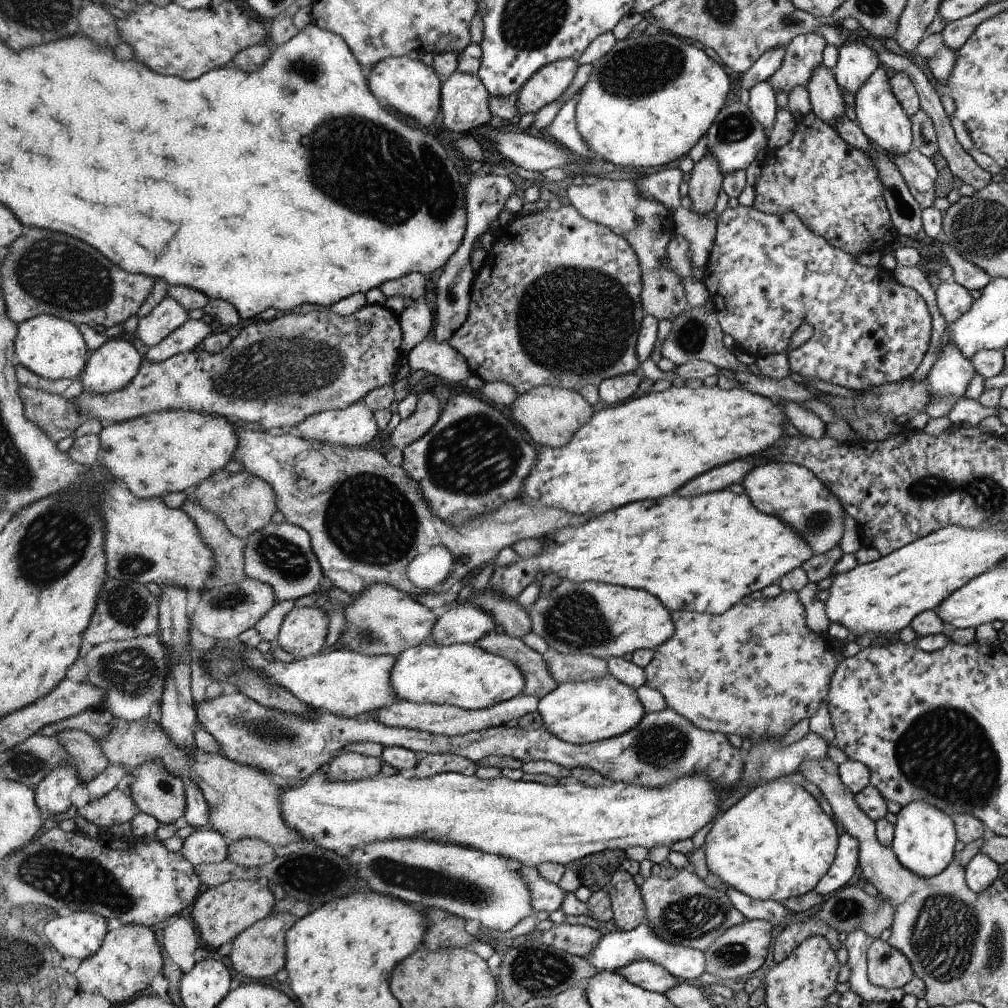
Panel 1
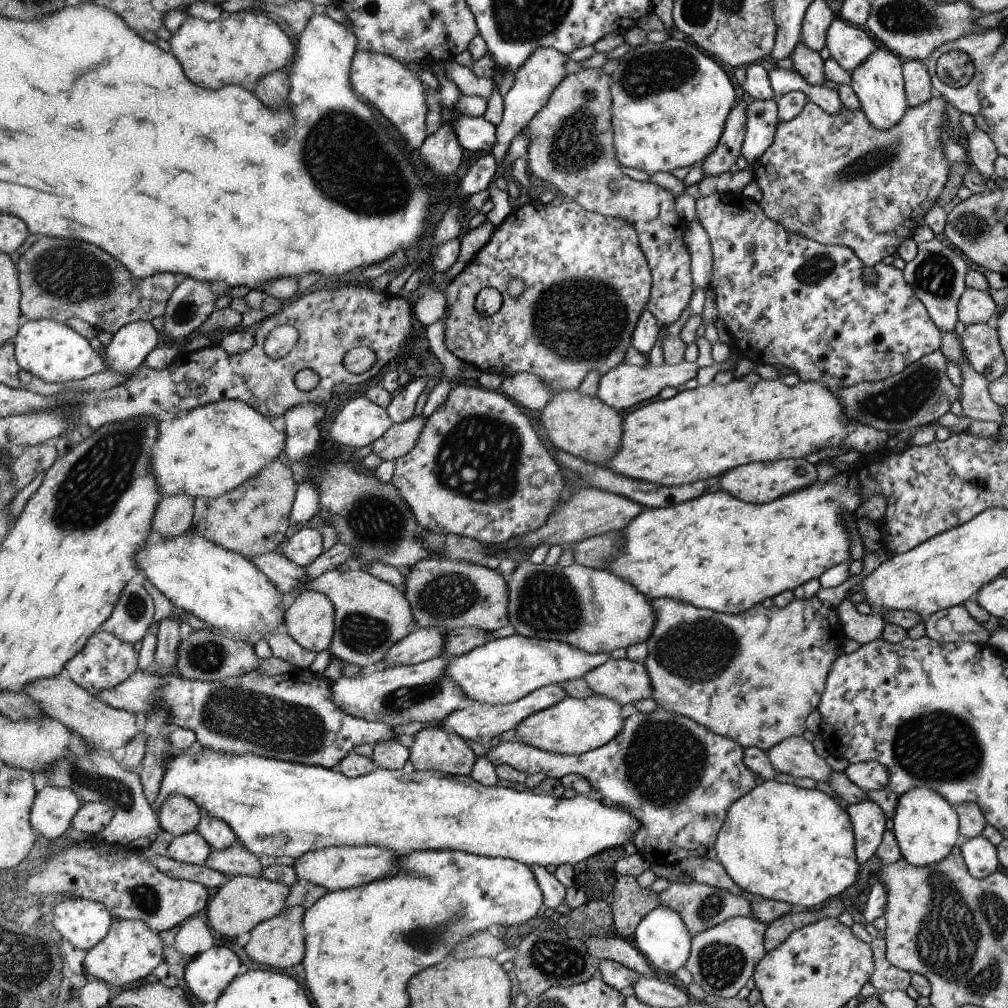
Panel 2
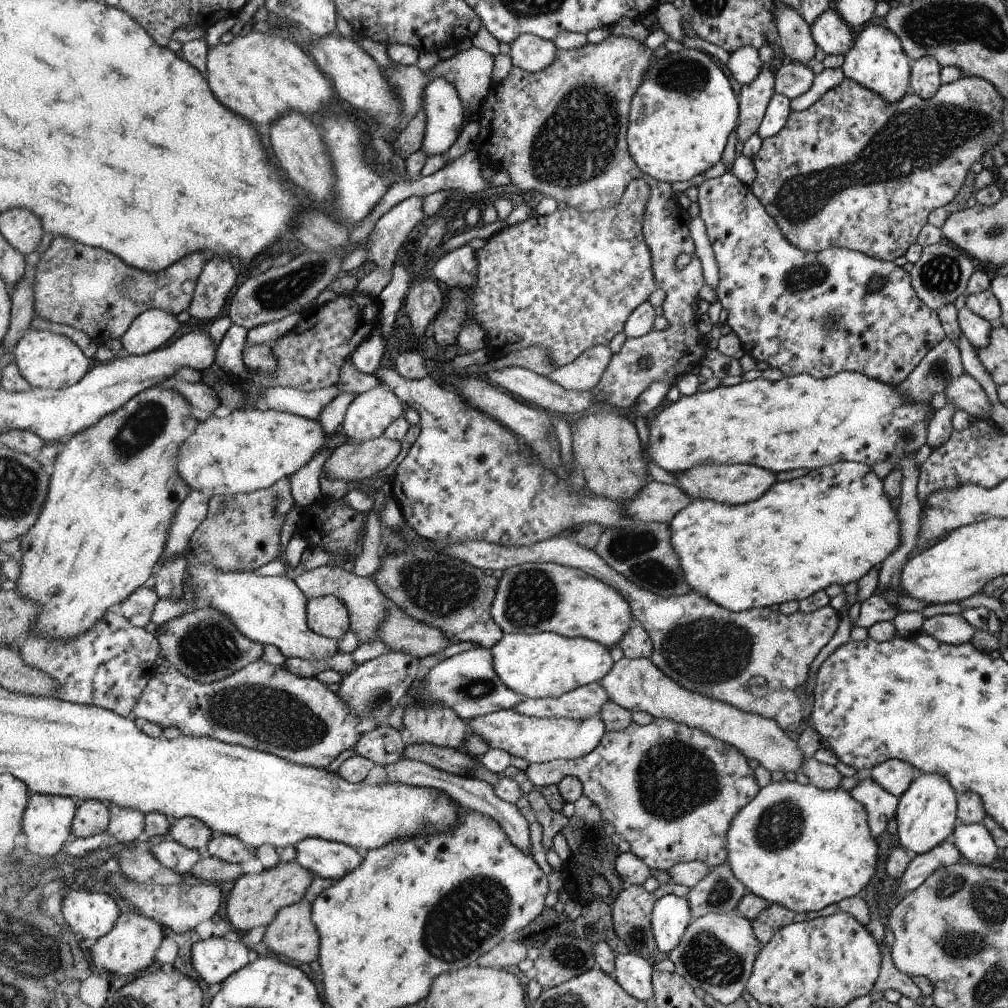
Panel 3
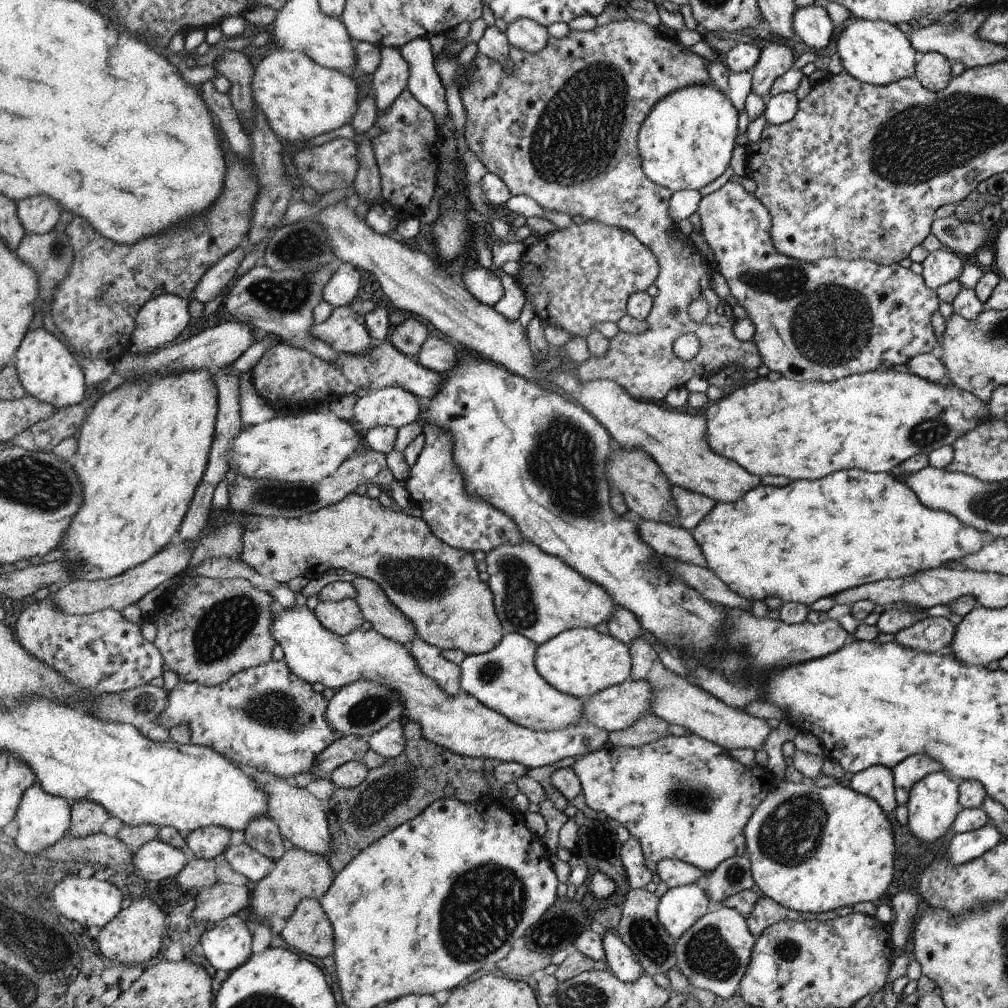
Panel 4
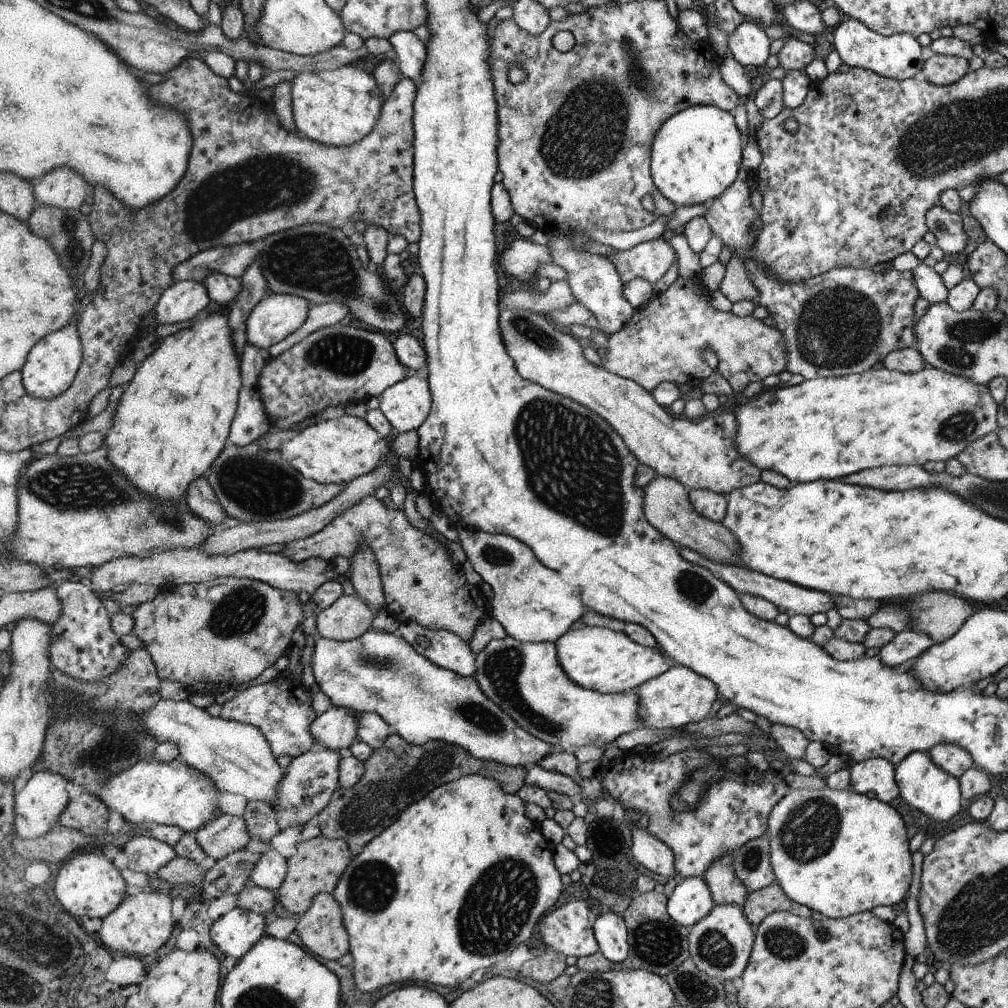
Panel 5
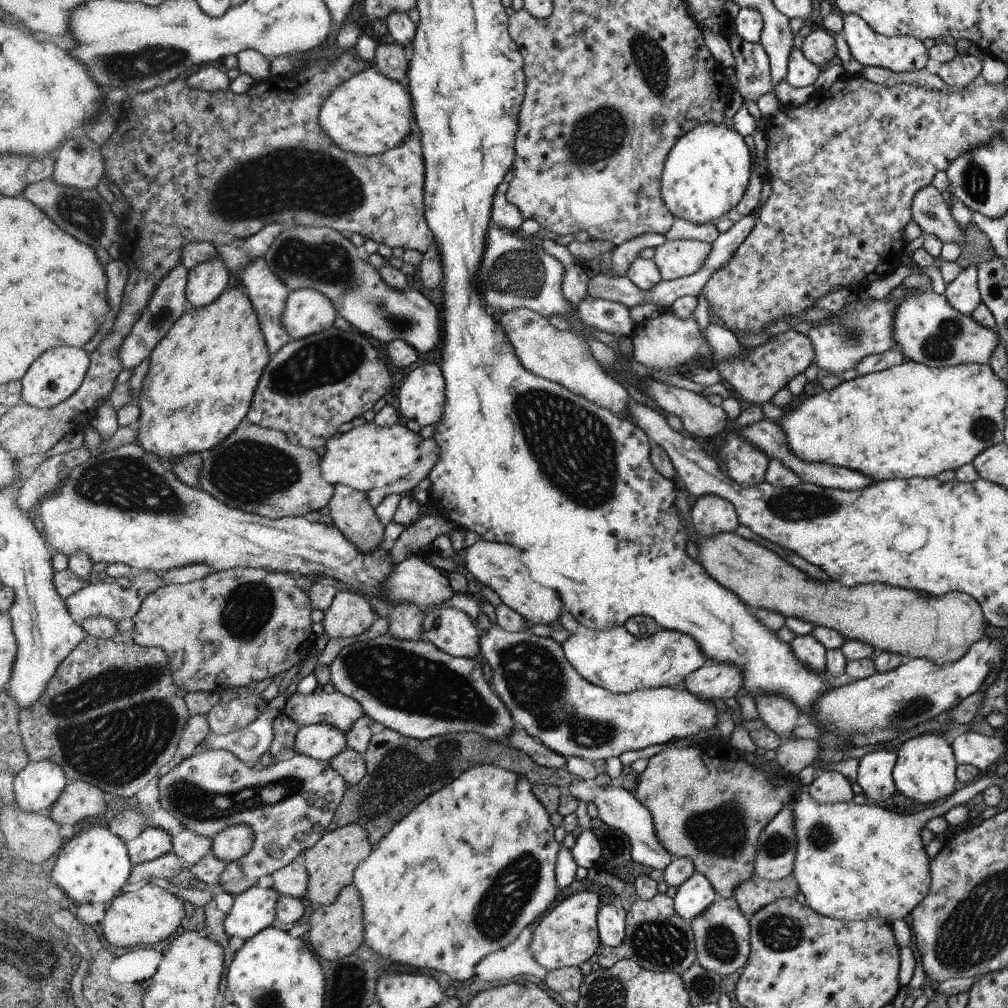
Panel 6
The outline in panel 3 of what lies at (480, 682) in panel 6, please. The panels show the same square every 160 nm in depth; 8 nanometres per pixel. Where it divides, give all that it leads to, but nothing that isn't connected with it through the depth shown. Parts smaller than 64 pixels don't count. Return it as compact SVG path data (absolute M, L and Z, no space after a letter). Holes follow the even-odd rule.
M187 560L185 576L192 576L195 598L200 598L200 605L205 603L226 613L236 628L250 640L260 644L274 644L286 658L300 660L328 660L338 654L338 640L328 638L309 627L309 598L298 588L293 576L262 577L254 571L237 571L223 573L218 566L211 563L193 562L189 566ZM503 710L494 711L488 715L477 716L466 722L469 724L469 734L476 734L486 740L489 745L488 748L500 749L512 756L525 758L528 763L547 763L558 759L580 759L588 755L589 752L592 752L605 736L604 723L598 717L590 717L584 720L567 719L564 717L547 719L531 717L512 710Z

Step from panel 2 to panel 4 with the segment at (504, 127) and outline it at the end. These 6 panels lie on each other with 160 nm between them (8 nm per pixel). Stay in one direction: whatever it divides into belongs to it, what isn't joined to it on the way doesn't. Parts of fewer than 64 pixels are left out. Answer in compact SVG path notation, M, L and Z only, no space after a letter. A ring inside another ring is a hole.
M530 18L514 20L508 25L505 34L511 47L528 54L542 52L550 38L547 28Z

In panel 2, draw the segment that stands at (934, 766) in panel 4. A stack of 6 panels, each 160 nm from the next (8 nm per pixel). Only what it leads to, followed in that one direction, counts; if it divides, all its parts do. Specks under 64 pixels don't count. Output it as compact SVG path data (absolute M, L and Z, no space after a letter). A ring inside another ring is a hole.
M876 761L850 764L844 771L847 777L862 790L880 790L889 786L891 772Z

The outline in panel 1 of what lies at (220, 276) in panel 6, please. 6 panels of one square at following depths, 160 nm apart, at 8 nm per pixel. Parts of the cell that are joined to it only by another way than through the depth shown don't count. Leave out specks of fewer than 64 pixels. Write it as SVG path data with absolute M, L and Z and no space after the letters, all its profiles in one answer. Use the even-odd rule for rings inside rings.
M134 315L125 323L125 331L104 343L98 350L92 353L87 369L82 374L84 389L93 393L111 393L125 389L142 370L145 356L140 354L134 340L139 336L141 319Z

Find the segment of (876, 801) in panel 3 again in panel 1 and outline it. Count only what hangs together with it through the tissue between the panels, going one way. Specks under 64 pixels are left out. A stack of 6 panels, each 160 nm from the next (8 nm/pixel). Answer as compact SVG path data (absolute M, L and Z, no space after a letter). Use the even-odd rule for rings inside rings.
M843 831L841 844L838 847L836 859L833 866L821 878L815 891L826 898L829 894L835 893L847 886L850 878L856 874L856 868L859 866L859 840L848 831Z

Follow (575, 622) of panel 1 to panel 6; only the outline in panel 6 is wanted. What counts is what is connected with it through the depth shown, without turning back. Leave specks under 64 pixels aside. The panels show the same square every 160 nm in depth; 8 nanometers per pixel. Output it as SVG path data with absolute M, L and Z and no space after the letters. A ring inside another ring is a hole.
M481 539L466 548L464 556L467 570L475 576L480 585L484 584L496 592L506 606L530 621L533 626L546 624L552 628L559 627L559 614L564 611L564 606L558 600L558 592L530 576L521 550L514 548L514 545Z

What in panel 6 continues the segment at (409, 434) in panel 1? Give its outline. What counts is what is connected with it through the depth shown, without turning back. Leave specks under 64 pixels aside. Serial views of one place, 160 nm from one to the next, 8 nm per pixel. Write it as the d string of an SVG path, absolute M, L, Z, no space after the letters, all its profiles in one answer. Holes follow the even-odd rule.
M254 423L237 428L224 442L203 453L202 457L199 472L199 486L202 490L228 506L263 517L281 519L286 516L304 516L327 506L334 492L334 487L318 474L318 452L293 445L282 431L274 428L264 428Z

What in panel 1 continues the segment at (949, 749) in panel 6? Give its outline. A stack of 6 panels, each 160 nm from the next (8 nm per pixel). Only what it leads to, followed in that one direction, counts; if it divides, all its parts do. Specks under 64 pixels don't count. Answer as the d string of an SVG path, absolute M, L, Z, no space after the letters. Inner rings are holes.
M918 801L902 807L897 814L894 828L891 848L898 860L919 877L939 875L956 858L954 851L954 844L958 840L956 821L937 806L930 805L926 801Z

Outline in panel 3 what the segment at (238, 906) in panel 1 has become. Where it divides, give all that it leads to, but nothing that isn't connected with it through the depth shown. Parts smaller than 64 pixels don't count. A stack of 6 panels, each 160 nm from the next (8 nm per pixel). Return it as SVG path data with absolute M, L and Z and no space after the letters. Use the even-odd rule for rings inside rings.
M297 859L290 862L280 861L260 874L248 873L239 878L227 898L226 908L234 933L243 935L257 926L267 927L277 918L278 912L294 902L302 901L315 878L313 872L306 870Z

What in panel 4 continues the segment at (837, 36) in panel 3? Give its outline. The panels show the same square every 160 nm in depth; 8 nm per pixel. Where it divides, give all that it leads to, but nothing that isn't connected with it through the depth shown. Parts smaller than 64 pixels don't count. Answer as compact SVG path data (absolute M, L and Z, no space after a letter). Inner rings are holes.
M809 6L797 8L794 12L794 32L796 39L814 50L824 50L834 35L837 27L826 8L820 6Z

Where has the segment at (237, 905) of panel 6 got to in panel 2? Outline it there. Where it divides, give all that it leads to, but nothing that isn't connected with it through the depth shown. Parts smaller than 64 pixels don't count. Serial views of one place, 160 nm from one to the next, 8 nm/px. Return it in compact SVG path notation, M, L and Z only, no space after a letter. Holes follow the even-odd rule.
M214 945L191 958L185 967L185 981L202 1002L216 1002L238 976L240 958L224 945Z

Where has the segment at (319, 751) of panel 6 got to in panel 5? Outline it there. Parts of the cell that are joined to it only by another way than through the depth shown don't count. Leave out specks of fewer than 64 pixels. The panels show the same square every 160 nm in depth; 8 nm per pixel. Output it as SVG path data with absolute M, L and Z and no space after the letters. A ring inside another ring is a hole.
M335 707L318 716L310 728L316 746L346 753L358 740L357 716L360 713Z

